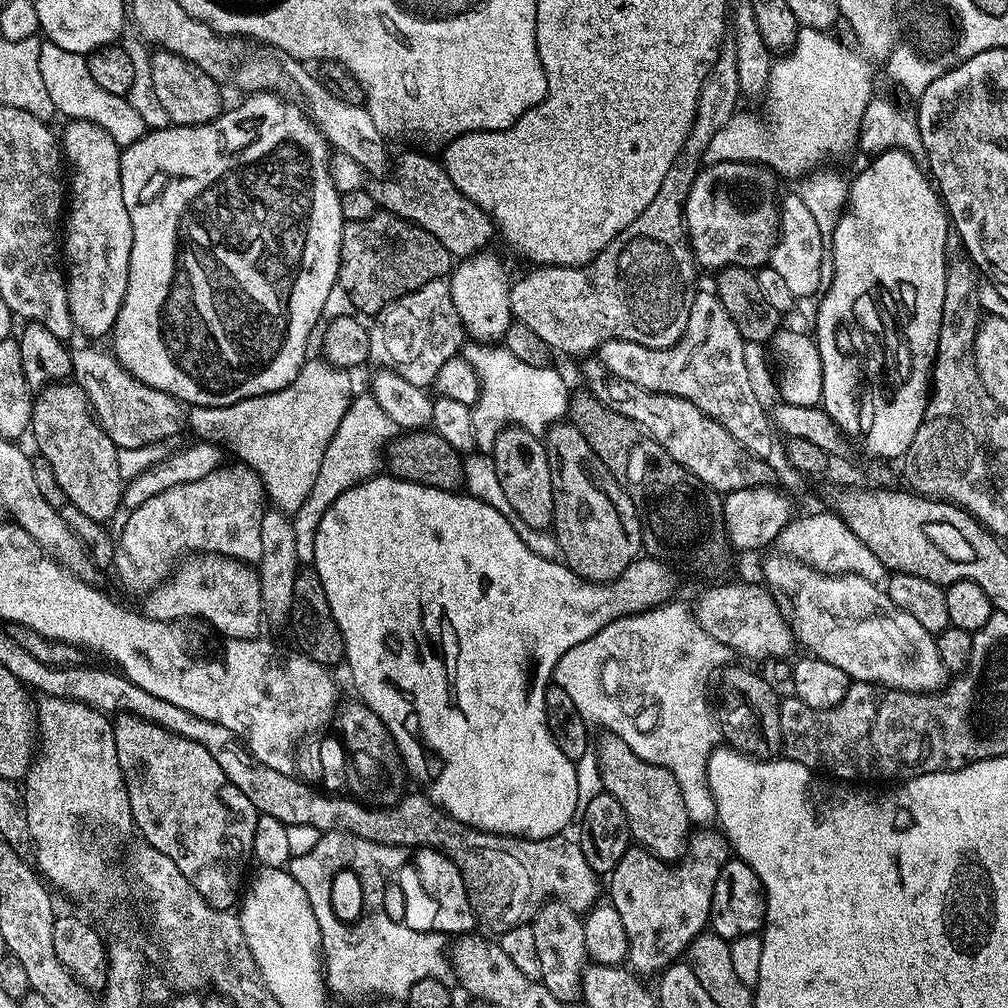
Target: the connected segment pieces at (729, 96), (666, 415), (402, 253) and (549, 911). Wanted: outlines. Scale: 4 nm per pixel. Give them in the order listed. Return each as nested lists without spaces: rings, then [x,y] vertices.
[[[725,42],[721,44],[718,58],[714,62],[710,74],[706,74],[706,78],[700,87],[698,102],[696,103],[696,117],[690,126],[690,134],[686,138],[686,142],[682,146],[678,158],[674,158],[674,166],[670,166],[670,170],[666,170],[666,178],[662,178],[662,187],[658,190],[658,194],[654,194],[654,199],[650,201],[650,206],[646,206],[646,210],[642,210],[642,214],[638,214],[638,218],[634,218],[634,222],[630,222],[630,226],[626,226],[626,230],[622,230],[622,234],[618,234],[612,239],[610,246],[606,246],[606,250],[599,252],[589,264],[583,264],[577,268],[536,266],[531,269],[533,272],[526,273],[521,280],[513,279],[511,281],[508,293],[510,294],[510,306],[512,307],[513,317],[519,323],[524,324],[535,339],[541,340],[553,353],[565,352],[568,356],[581,355],[580,357],[583,357],[585,354],[595,353],[599,349],[600,344],[607,340],[629,340],[630,342],[638,342],[642,346],[650,346],[651,348],[668,348],[671,344],[677,344],[679,342],[682,334],[686,330],[686,322],[690,322],[690,310],[694,306],[694,298],[698,291],[698,285],[696,285],[698,265],[696,263],[696,256],[692,252],[692,244],[688,240],[688,228],[684,224],[684,207],[686,206],[688,195],[694,186],[694,182],[701,174],[706,146],[710,146],[710,138],[714,138],[714,134],[718,134],[718,130],[722,130],[726,126],[726,122],[730,122],[730,118],[737,111],[738,105],[736,103],[739,100],[742,100],[742,93],[740,91],[740,83],[738,82],[736,45],[731,42]]]
[[[594,374],[594,378],[586,381],[587,391],[594,395],[610,410],[622,414],[622,418],[630,418],[639,428],[651,436],[674,462],[678,462],[690,474],[712,488],[715,492],[727,494],[743,488],[758,488],[769,483],[767,459],[760,459],[754,452],[748,452],[728,433],[716,418],[702,414],[694,402],[681,396],[671,396],[661,392],[651,392],[634,382],[626,382],[626,378],[602,376]]]
[[[377,210],[362,222],[345,223],[342,230],[338,284],[348,291],[355,311],[365,312],[360,313],[365,317],[375,317],[390,302],[426,286],[426,282],[445,279],[453,267],[454,257],[430,230],[422,230],[393,212]]]
[[[546,902],[531,917],[530,926],[534,930],[534,943],[538,949],[538,958],[542,962],[540,983],[565,1006],[572,1006],[575,1000],[577,1003],[583,997],[584,969],[590,963],[583,919],[565,904]]]

